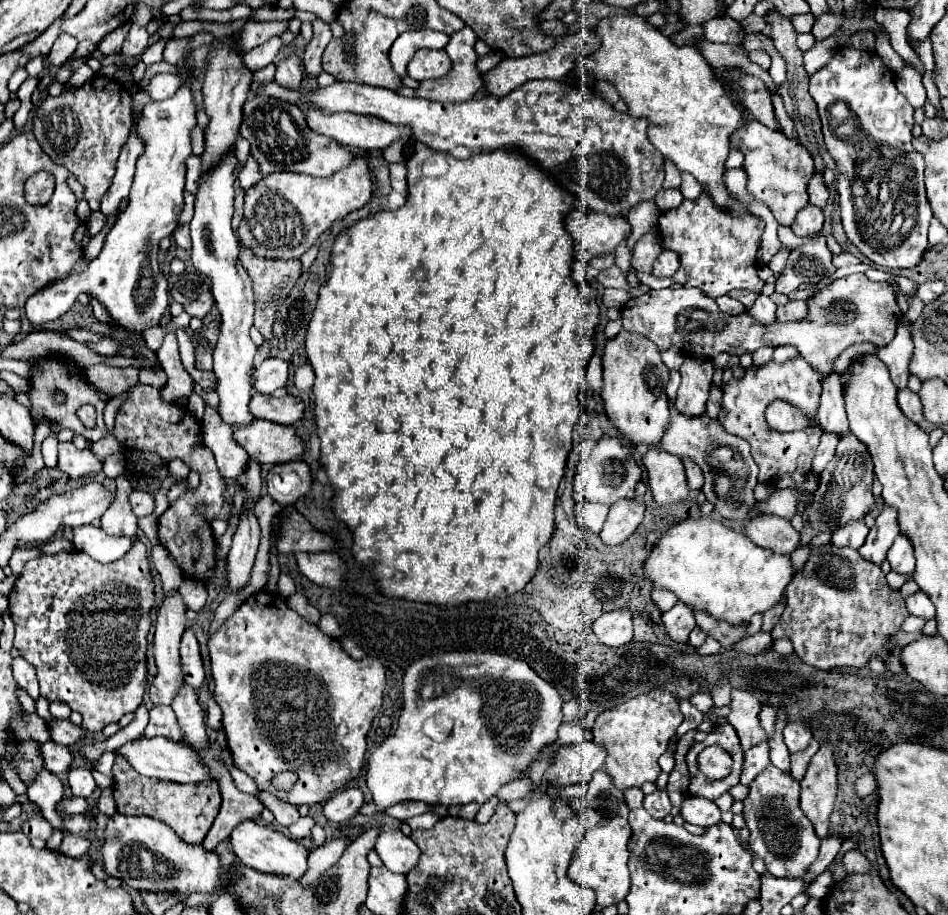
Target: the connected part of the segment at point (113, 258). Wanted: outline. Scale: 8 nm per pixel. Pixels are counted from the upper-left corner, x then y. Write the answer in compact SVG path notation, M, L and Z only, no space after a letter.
M181 75L181 85L173 97L165 101L149 101L143 107L137 121L137 135L141 137L145 149L137 159L127 209L117 217L113 229L105 237L101 253L91 261L85 273L73 273L55 281L27 299L25 313L29 323L43 325L59 319L72 307L80 293L101 299L111 319L115 319L121 327L145 331L159 323L169 305L167 279L157 263L159 241L173 235L183 211L185 159L191 155L191 131L197 125L197 103L193 89L187 83L189 77L195 75Z

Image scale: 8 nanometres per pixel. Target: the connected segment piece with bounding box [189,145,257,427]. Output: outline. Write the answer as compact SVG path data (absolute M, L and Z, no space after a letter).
M235 145L217 161L215 167L201 175L199 191L195 195L195 217L191 221L191 261L195 269L207 275L213 281L213 297L217 301L219 313L223 317L221 335L217 347L213 351L213 373L217 375L217 393L221 399L219 415L231 427L247 427L255 421L249 411L249 401L253 395L253 357L255 343L249 337L249 329L253 327L253 289L247 271L241 267L237 259L237 237L231 227L233 219L233 197L235 197L235 165L237 153Z

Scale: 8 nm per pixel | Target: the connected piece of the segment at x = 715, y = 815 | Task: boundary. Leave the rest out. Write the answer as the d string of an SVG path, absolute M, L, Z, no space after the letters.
M687 797L681 805L681 817L687 823L711 827L721 821L721 809L715 805L715 801L705 797Z

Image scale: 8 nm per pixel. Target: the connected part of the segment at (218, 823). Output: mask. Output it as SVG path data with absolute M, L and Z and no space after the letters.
M213 743L211 751L207 751L205 755L201 755L203 763L207 767L211 767L213 773L217 775L217 783L219 783L221 795L223 795L223 805L219 809L219 815L217 815L213 827L209 829L209 833L207 833L205 841L203 841L205 849L213 849L217 843L228 838L233 829L243 819L249 819L249 817L259 819L261 811L263 811L263 805L257 801L257 797L241 793L235 787L235 783L233 783L233 779L231 779L231 775L227 771L227 767L223 767L219 763L219 757L215 757L215 755L219 755L219 751L221 751L221 747L217 743Z

